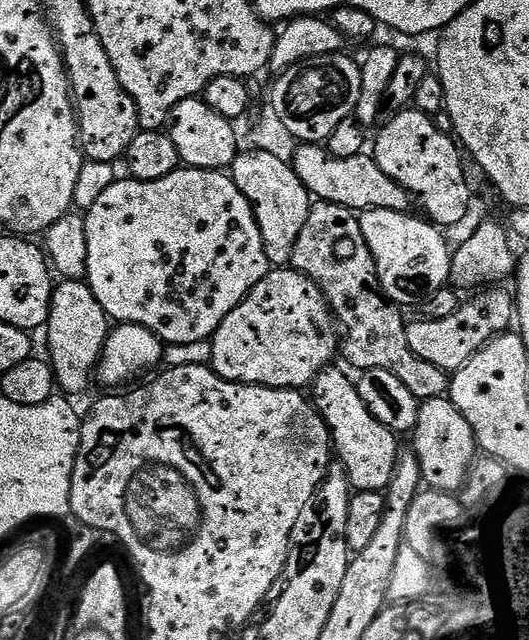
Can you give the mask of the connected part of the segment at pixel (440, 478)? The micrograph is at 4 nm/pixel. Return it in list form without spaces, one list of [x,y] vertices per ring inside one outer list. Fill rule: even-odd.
[[[447,396],[424,400],[419,405],[419,420],[415,423],[413,451],[421,462],[423,484],[436,492],[454,492],[467,481],[471,465],[477,459],[475,432],[469,426],[465,414]]]

